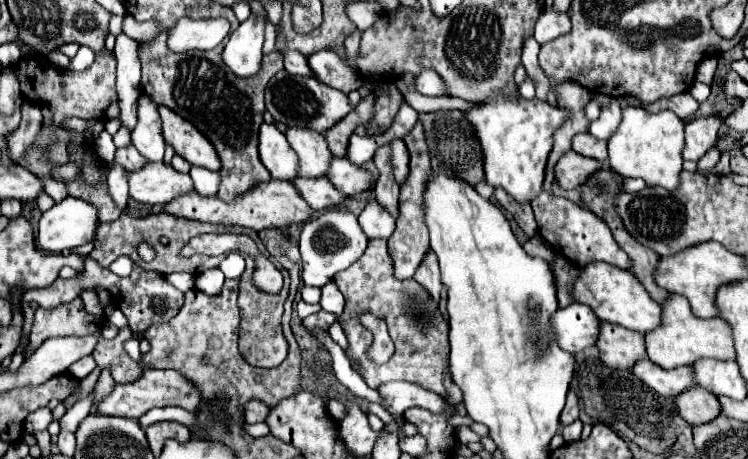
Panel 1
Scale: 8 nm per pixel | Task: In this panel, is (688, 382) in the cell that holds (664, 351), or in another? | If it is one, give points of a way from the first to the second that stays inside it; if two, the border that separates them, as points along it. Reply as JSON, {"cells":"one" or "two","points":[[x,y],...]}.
{"cells":"two","points":[[647,357],[649,360],[651,360],[651,362],[657,364],[657,366],[661,366],[661,368],[673,369],[678,368],[679,366],[693,367]]}

